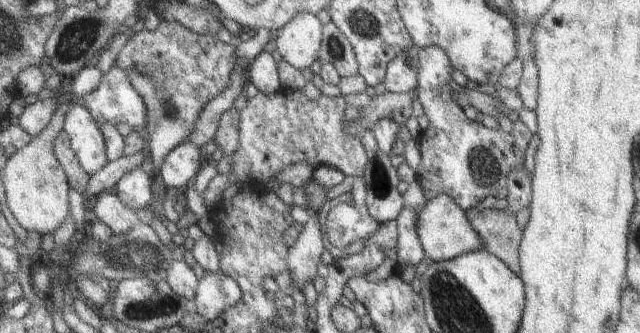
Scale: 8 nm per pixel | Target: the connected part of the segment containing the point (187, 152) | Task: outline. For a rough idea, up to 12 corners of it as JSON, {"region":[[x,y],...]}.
{"region":[[181,142],[162,159],[159,182],[180,188],[200,169],[200,148]]}

